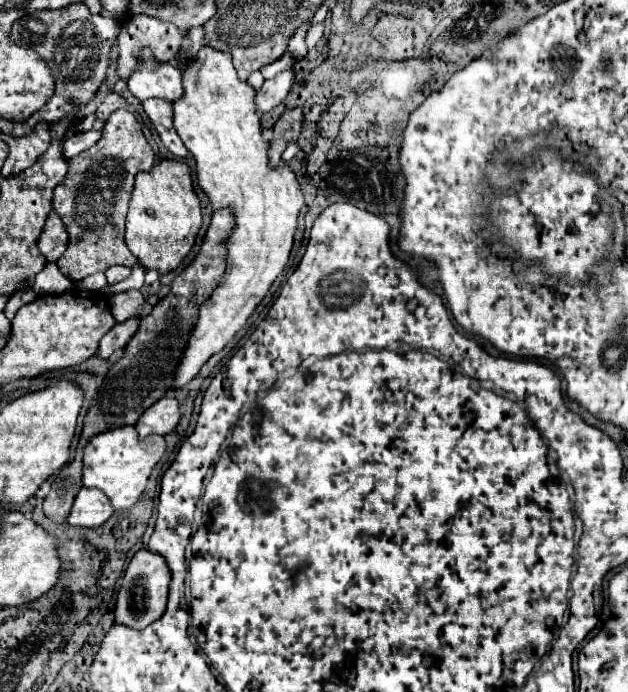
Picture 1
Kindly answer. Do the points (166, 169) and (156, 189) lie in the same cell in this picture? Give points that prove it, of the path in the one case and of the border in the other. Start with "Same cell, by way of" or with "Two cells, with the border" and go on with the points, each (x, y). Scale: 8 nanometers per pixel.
Same cell, by way of (162, 180)

